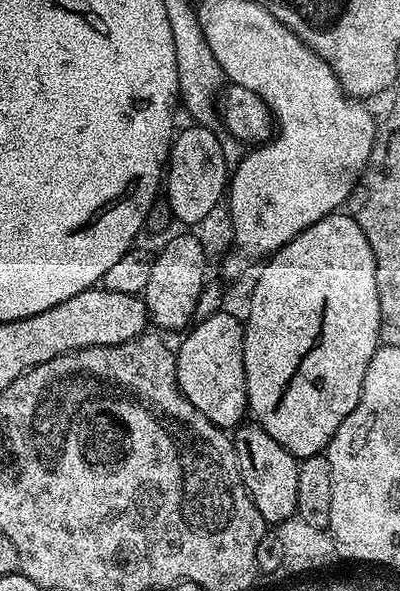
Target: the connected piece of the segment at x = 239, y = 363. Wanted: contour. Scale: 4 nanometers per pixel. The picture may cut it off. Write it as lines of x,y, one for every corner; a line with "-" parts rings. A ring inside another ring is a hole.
221,310
204,321
195,322
187,329
184,341
176,353
176,377
180,392
197,410
202,410
214,426
232,430
245,419
248,412
248,391
246,390
246,370
244,369
244,325
241,317
231,316
227,310

